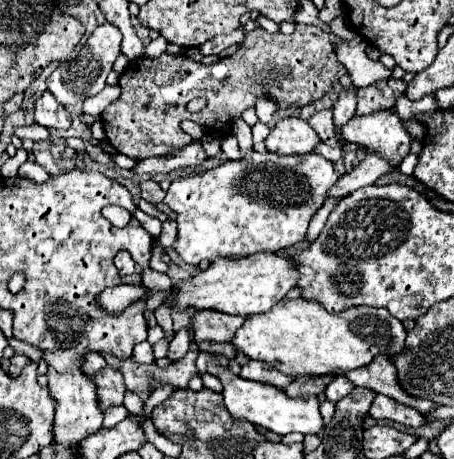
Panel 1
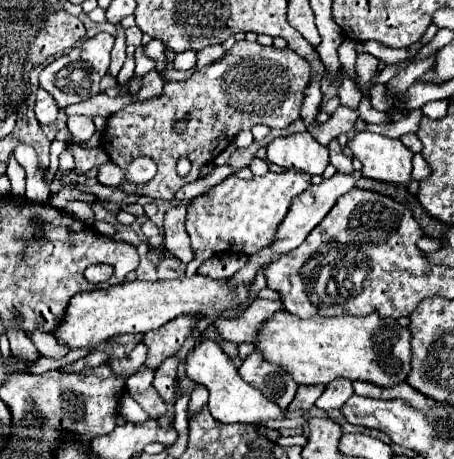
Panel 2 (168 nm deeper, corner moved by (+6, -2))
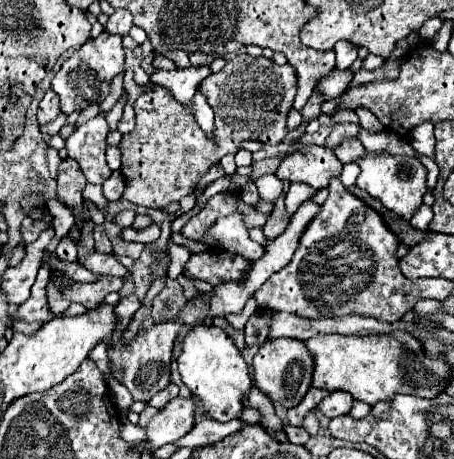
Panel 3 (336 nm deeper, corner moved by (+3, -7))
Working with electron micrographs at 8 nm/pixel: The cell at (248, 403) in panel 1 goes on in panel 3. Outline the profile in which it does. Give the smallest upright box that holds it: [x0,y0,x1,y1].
[177,323,251,423]

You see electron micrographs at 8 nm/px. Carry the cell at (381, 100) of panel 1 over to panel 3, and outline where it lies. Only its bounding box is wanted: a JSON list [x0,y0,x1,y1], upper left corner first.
[333,139,365,165]

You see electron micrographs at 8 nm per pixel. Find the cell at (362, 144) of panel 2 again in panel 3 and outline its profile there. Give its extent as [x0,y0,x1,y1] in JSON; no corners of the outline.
[357,155,427,221]

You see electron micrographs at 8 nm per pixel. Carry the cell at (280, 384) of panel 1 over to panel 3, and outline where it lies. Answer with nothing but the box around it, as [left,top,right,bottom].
[253,339,315,409]

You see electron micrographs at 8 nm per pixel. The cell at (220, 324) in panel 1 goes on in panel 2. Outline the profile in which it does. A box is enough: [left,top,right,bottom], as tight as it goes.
[214,298,284,344]

